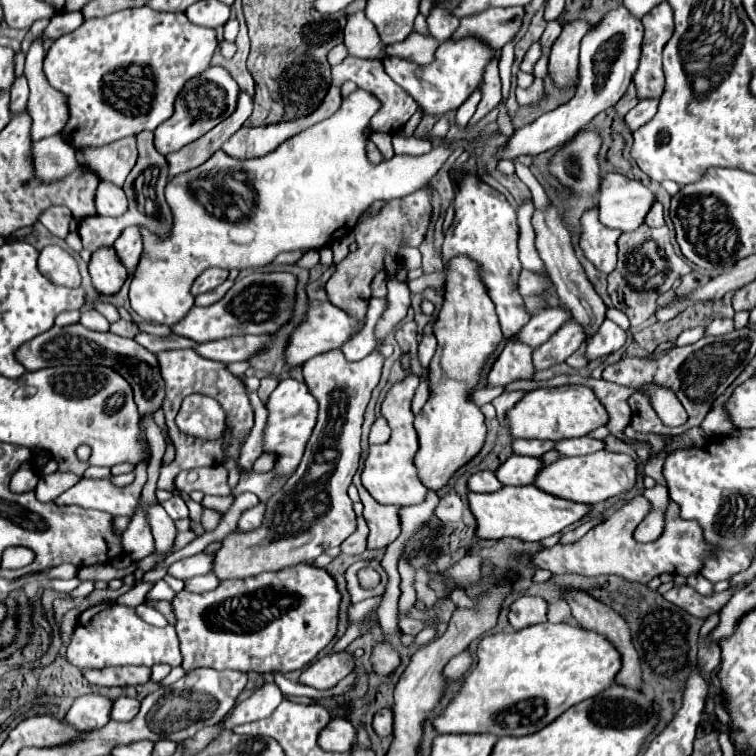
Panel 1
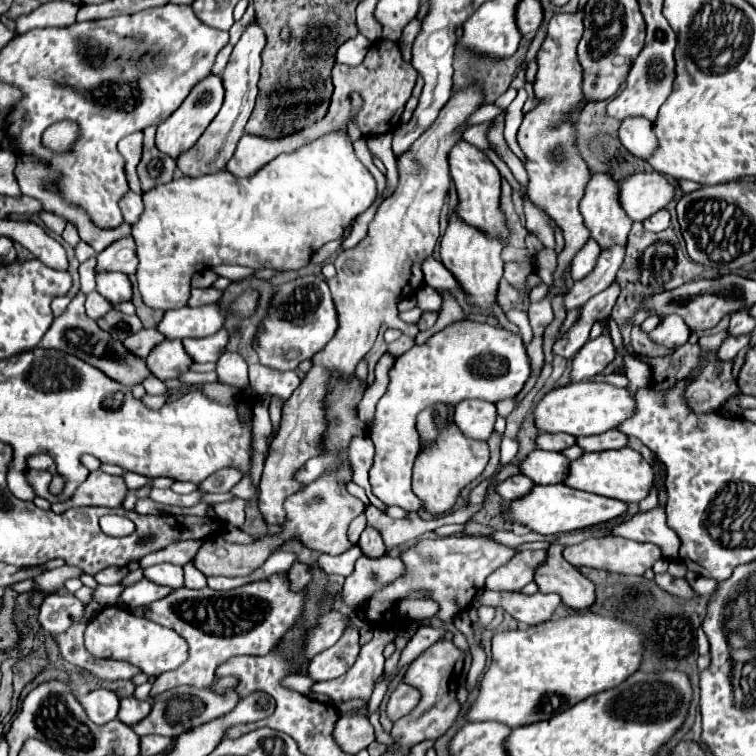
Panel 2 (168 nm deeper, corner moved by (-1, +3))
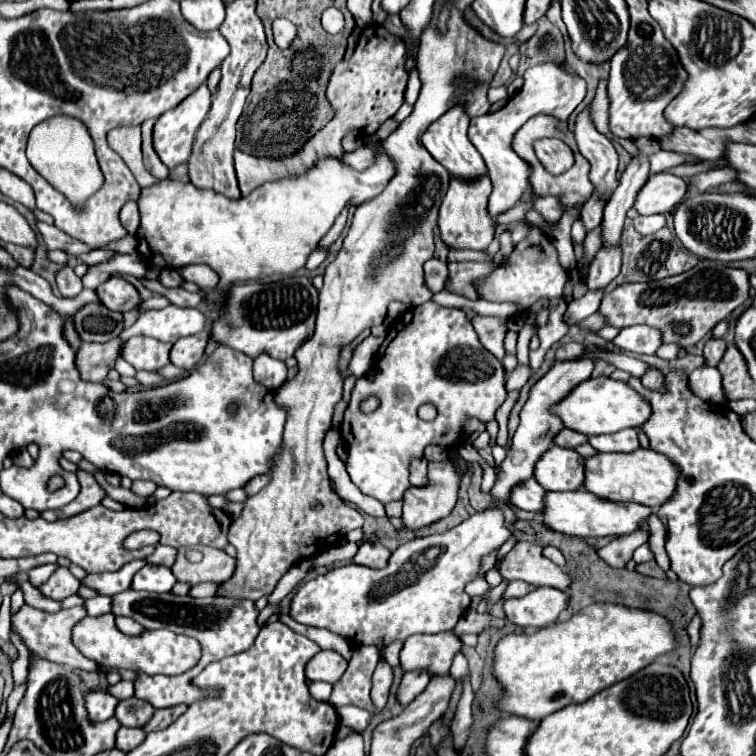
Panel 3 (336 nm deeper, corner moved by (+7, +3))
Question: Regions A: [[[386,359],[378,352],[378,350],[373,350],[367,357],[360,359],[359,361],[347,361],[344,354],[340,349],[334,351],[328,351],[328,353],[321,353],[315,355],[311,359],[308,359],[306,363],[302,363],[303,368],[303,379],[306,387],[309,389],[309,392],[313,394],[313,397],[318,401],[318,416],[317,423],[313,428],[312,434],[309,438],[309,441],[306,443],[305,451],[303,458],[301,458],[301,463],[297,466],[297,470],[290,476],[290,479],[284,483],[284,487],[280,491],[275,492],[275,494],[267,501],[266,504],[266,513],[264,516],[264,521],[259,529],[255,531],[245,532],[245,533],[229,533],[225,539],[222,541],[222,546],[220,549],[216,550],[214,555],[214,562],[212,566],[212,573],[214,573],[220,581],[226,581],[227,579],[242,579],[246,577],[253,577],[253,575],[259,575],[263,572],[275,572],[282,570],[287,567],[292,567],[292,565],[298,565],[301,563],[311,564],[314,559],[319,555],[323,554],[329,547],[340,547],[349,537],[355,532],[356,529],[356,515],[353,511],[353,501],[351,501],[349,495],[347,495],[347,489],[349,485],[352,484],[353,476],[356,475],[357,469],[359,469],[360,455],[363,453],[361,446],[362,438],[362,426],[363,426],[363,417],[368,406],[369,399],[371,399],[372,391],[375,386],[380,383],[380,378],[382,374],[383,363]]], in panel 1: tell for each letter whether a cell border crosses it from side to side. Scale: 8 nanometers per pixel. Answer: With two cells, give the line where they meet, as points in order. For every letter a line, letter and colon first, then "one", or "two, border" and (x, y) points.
A: one

